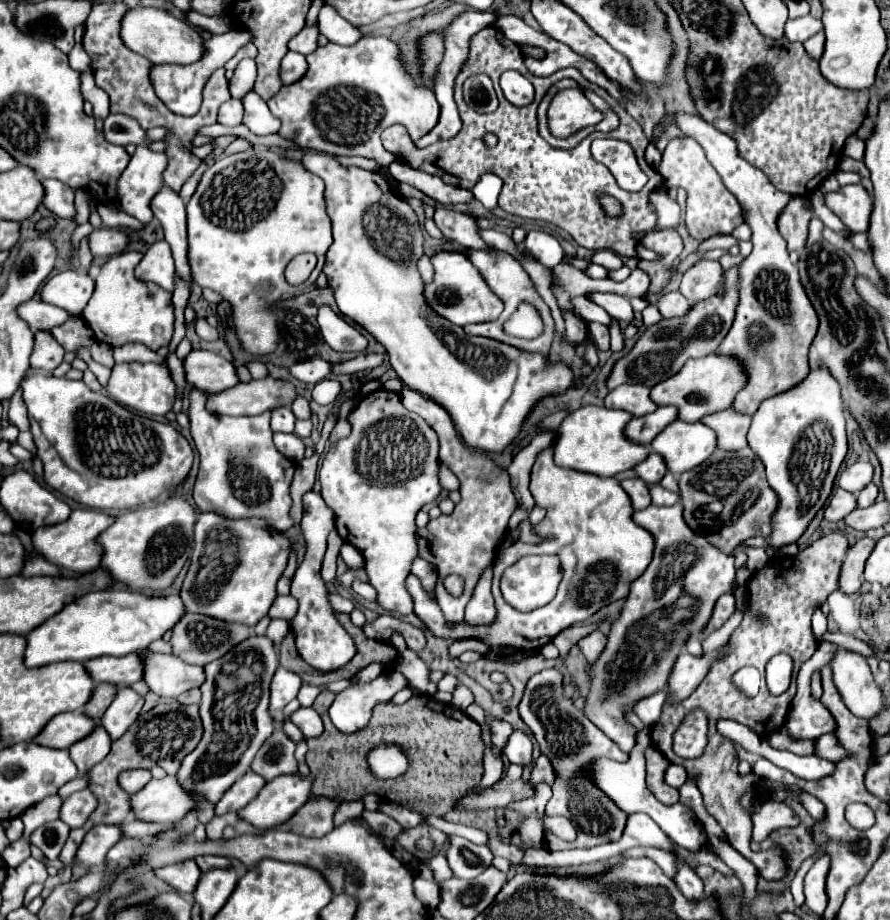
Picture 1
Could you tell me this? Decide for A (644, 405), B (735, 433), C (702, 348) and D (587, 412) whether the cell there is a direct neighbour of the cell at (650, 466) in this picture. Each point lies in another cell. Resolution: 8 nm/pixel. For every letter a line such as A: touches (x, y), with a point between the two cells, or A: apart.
A: apart
B: apart
C: apart
D: touches (642, 460)

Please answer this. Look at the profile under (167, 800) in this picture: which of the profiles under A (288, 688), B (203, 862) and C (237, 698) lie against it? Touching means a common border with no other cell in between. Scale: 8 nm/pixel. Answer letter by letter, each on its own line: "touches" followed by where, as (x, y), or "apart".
A: apart
B: apart
C: touches (192, 794)

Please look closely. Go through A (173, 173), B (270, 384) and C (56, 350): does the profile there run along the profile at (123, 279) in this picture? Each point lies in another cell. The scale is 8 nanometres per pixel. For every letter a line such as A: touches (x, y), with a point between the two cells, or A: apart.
A: apart
B: apart
C: apart

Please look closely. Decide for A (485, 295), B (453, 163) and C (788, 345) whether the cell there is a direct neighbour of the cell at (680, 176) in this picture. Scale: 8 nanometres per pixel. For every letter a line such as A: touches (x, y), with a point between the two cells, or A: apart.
A: apart
B: touches (661, 176)
C: touches (718, 174)

